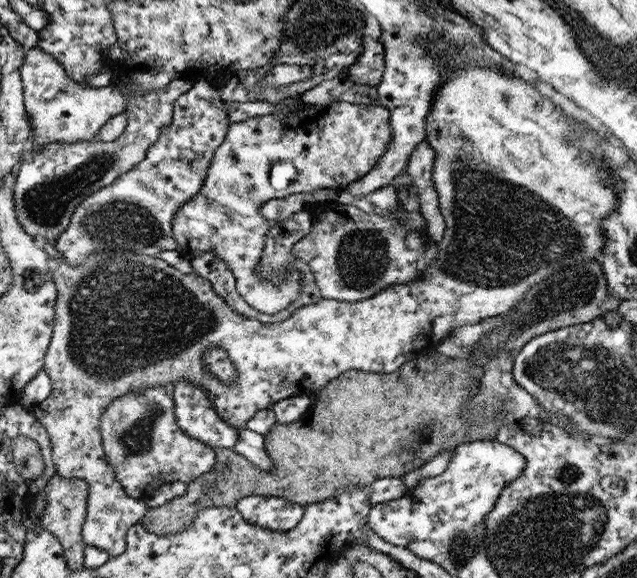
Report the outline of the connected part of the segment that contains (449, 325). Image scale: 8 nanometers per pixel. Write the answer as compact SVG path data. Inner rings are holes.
M437 36L433 40L431 38L427 39L429 39L427 45L430 48L430 54L434 54L442 62L448 60L447 65L451 67L449 74L447 74L447 80L445 82L441 80L441 88L437 88L433 108L427 116L425 132L425 139L429 141L429 145L437 153L435 166L433 166L433 181L435 181L435 191L437 191L440 211L445 221L445 232L443 233L443 240L438 243L437 259L417 279L413 279L409 283L391 285L369 298L353 303L342 300L321 299L315 304L306 304L294 313L289 312L289 317L285 320L276 323L264 323L236 313L224 297L217 295L213 285L208 280L195 274L185 275L179 272L178 268L173 268L165 260L161 260L160 256L152 257L133 251L122 254L115 251L97 251L97 253L89 255L89 258L85 259L83 264L77 264L76 266L72 266L67 259L61 259L61 261L53 263L52 272L55 276L59 298L56 299L55 306L55 330L52 332L47 358L44 359L44 371L52 377L53 390L48 399L35 404L30 409L31 414L41 422L50 436L52 460L56 465L58 476L85 480L91 486L91 495L88 497L88 516L83 523L82 545L99 547L99 549L109 553L111 558L123 555L127 550L129 528L143 519L149 508L145 499L136 500L128 496L127 490L117 481L116 473L113 471L110 462L105 458L100 433L101 415L103 415L103 411L108 410L109 404L115 399L129 393L148 390L149 387L159 387L161 385L173 387L181 381L191 381L191 383L197 384L201 389L207 391L207 395L209 395L209 399L211 399L211 403L217 409L221 419L229 425L233 425L233 427L244 428L248 420L252 419L257 411L264 408L269 409L272 404L285 400L285 398L301 395L310 396L315 392L319 392L327 382L341 376L341 373L348 370L357 369L377 374L389 374L399 370L406 362L413 361L416 358L423 359L426 357L427 352L436 351L436 347L449 336L449 332L453 332L453 328L479 324L481 320L491 318L491 316L505 315L539 281L559 270L564 270L565 267L599 258L600 252L603 251L603 245L605 245L605 236L601 232L601 219L605 219L613 209L617 209L619 196L615 192L615 180L611 176L611 170L601 166L597 160L593 160L588 148L581 146L583 139L585 139L582 134L589 130L587 123L569 115L561 106L555 104L551 98L543 96L539 92L541 84L521 78L521 76L516 75L515 71L511 74L509 72L503 74L497 68L483 68L481 64L472 61L464 60L463 63L458 63L457 61L460 61L461 58L446 50L445 40L437 38ZM572 126L576 126L577 140L571 140L571 136L569 136L568 130ZM215 346L221 346L232 358L237 372L240 373L237 375L237 382L221 384L221 381L215 375L212 373L210 375L209 371L203 367L203 363L201 363L203 352L209 350L209 348L215 348Z

